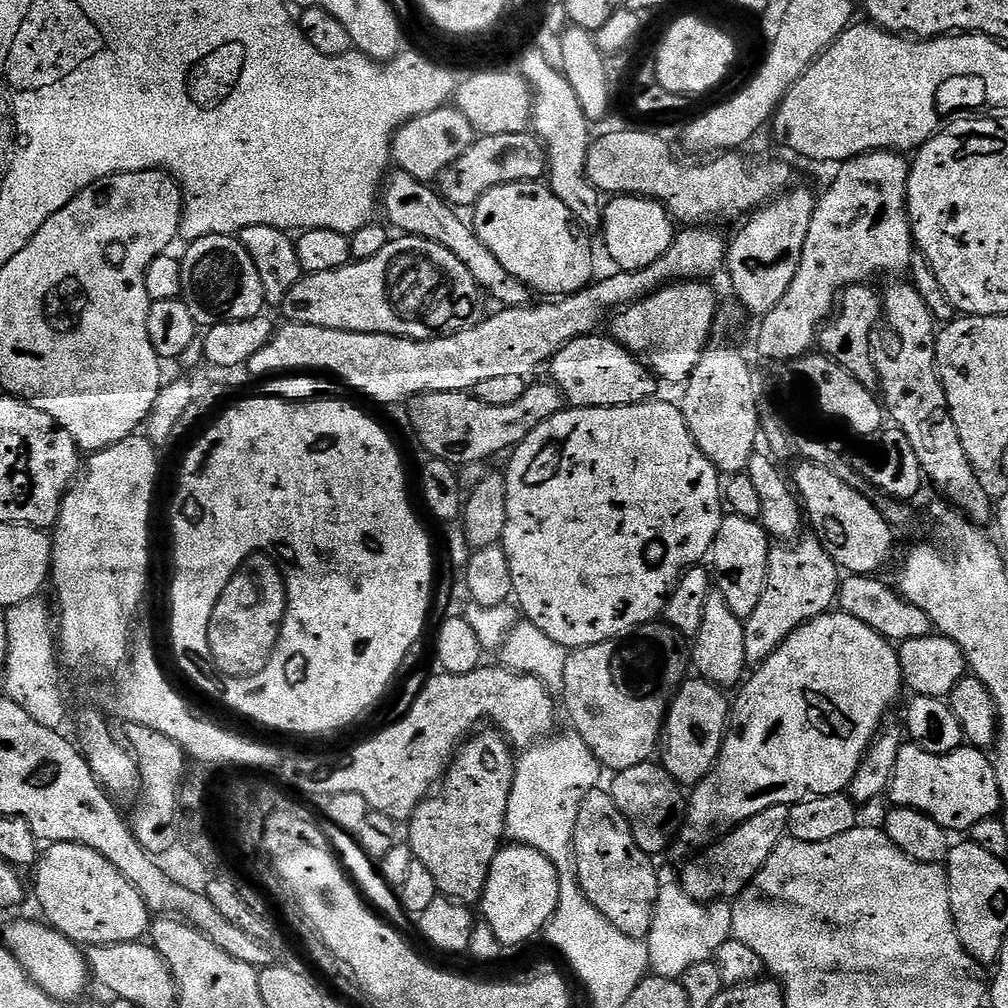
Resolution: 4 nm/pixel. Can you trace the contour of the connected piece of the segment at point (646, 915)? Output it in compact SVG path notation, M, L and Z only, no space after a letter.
M597 786L592 789L586 798L582 798L582 806L578 810L578 822L574 826L574 838L572 839L572 855L576 870L576 880L580 883L582 894L589 902L602 913L606 919L622 934L630 934L630 938L644 940L654 920L655 903L658 902L659 888L662 877L656 873L653 857L646 853L634 842L634 834L626 822L626 818L614 806L614 798L611 791Z

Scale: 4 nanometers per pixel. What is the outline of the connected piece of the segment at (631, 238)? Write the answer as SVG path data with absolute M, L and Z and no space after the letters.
M613 195L605 203L603 210L604 244L608 247L608 256L616 263L617 269L637 272L658 262L658 258L662 258L666 250L670 250L674 235L674 221L659 200L650 200L647 196Z

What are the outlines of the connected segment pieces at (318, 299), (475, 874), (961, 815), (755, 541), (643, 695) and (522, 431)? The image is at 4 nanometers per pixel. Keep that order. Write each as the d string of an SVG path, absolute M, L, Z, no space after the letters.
M397 235L387 246L374 254L374 258L349 262L338 270L322 274L304 274L286 294L282 311L283 319L294 324L322 326L326 330L346 330L358 334L390 334L411 340L433 340L439 336L452 336L470 328L481 319L485 293L474 282L474 274L438 242L423 240L421 236Z
M493 736L469 739L459 749L438 791L418 805L406 824L406 843L412 848L413 857L434 874L434 882L443 895L461 902L479 901L491 860L506 836L504 823L514 756L503 739Z
M906 742L900 747L892 775L891 796L895 807L918 810L952 834L967 833L978 822L996 816L1002 807L995 763L987 751L971 746L961 746L950 754L939 756Z
M735 514L725 515L722 526L716 535L716 541L712 544L710 553L710 572L714 577L714 588L726 598L726 606L734 610L734 614L739 620L745 621L750 614L758 607L758 602L762 602L762 590L768 584L768 554L770 551L770 537L768 531L759 520L742 518Z
M653 622L651 624L643 624L641 628L634 628L631 632L624 633L623 636L616 636L612 640L606 642L598 642L594 646L586 646L585 648L574 648L569 651L566 658L566 666L564 667L564 690L562 693L562 708L568 711L568 716L572 719L571 727L586 742L586 746L590 746L590 750L599 758L601 765L605 769L612 768L613 773L622 770L630 770L630 766L638 766L639 764L649 763L653 759L652 756L657 755L658 749L662 744L662 733L664 730L664 721L668 718L668 708L672 705L672 698L680 691L680 685L685 683L686 677L690 672L690 644L689 641L676 628L671 628L666 622Z
M551 382L529 383L524 396L510 406L490 406L466 392L426 392L412 397L407 405L412 428L429 457L453 466L488 462L499 452L507 453L523 442L542 422L565 407L564 393Z

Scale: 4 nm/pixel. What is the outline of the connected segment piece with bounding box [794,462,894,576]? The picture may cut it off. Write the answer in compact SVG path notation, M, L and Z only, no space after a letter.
M800 462L794 478L794 492L802 501L802 512L812 523L815 539L824 545L837 568L854 576L870 576L892 556L893 525L873 506L865 493L846 486L826 466Z

